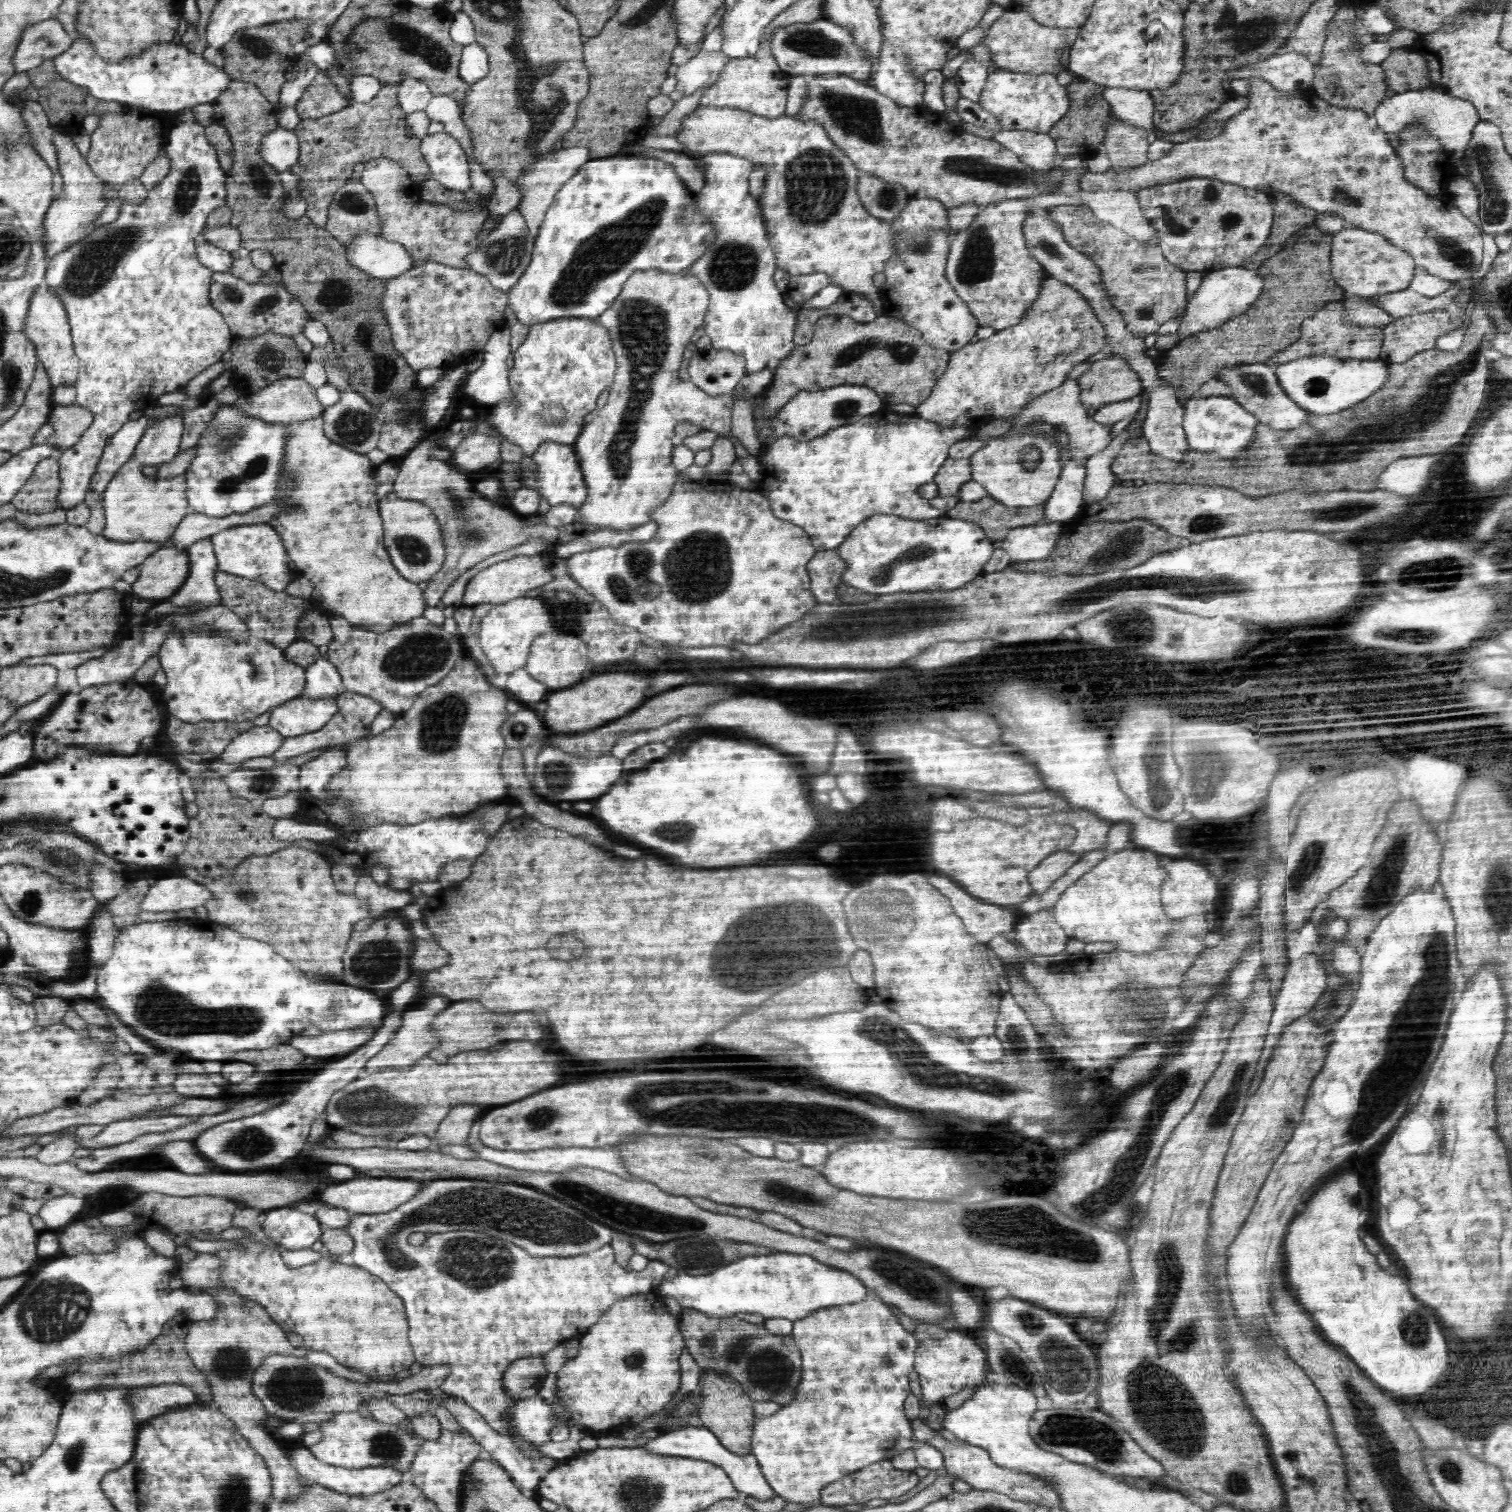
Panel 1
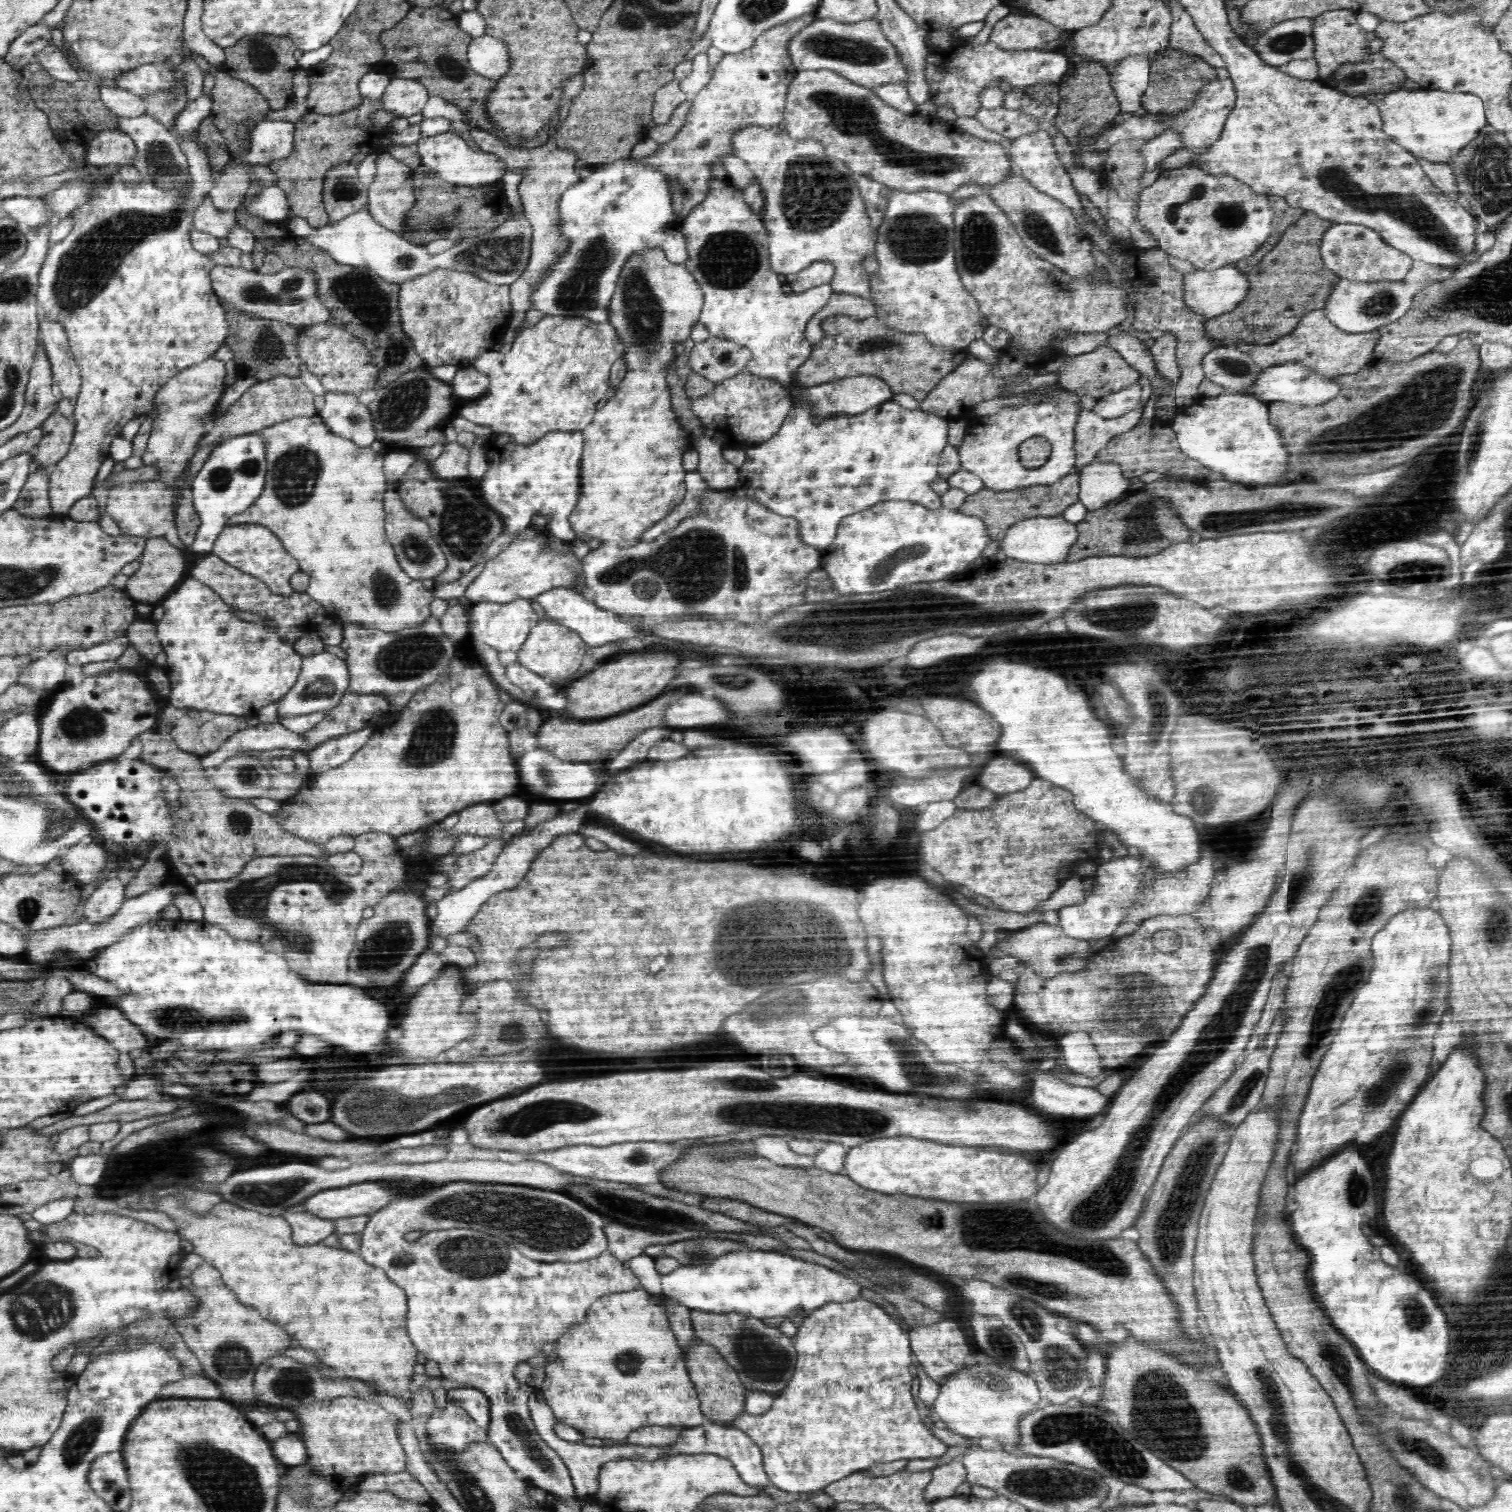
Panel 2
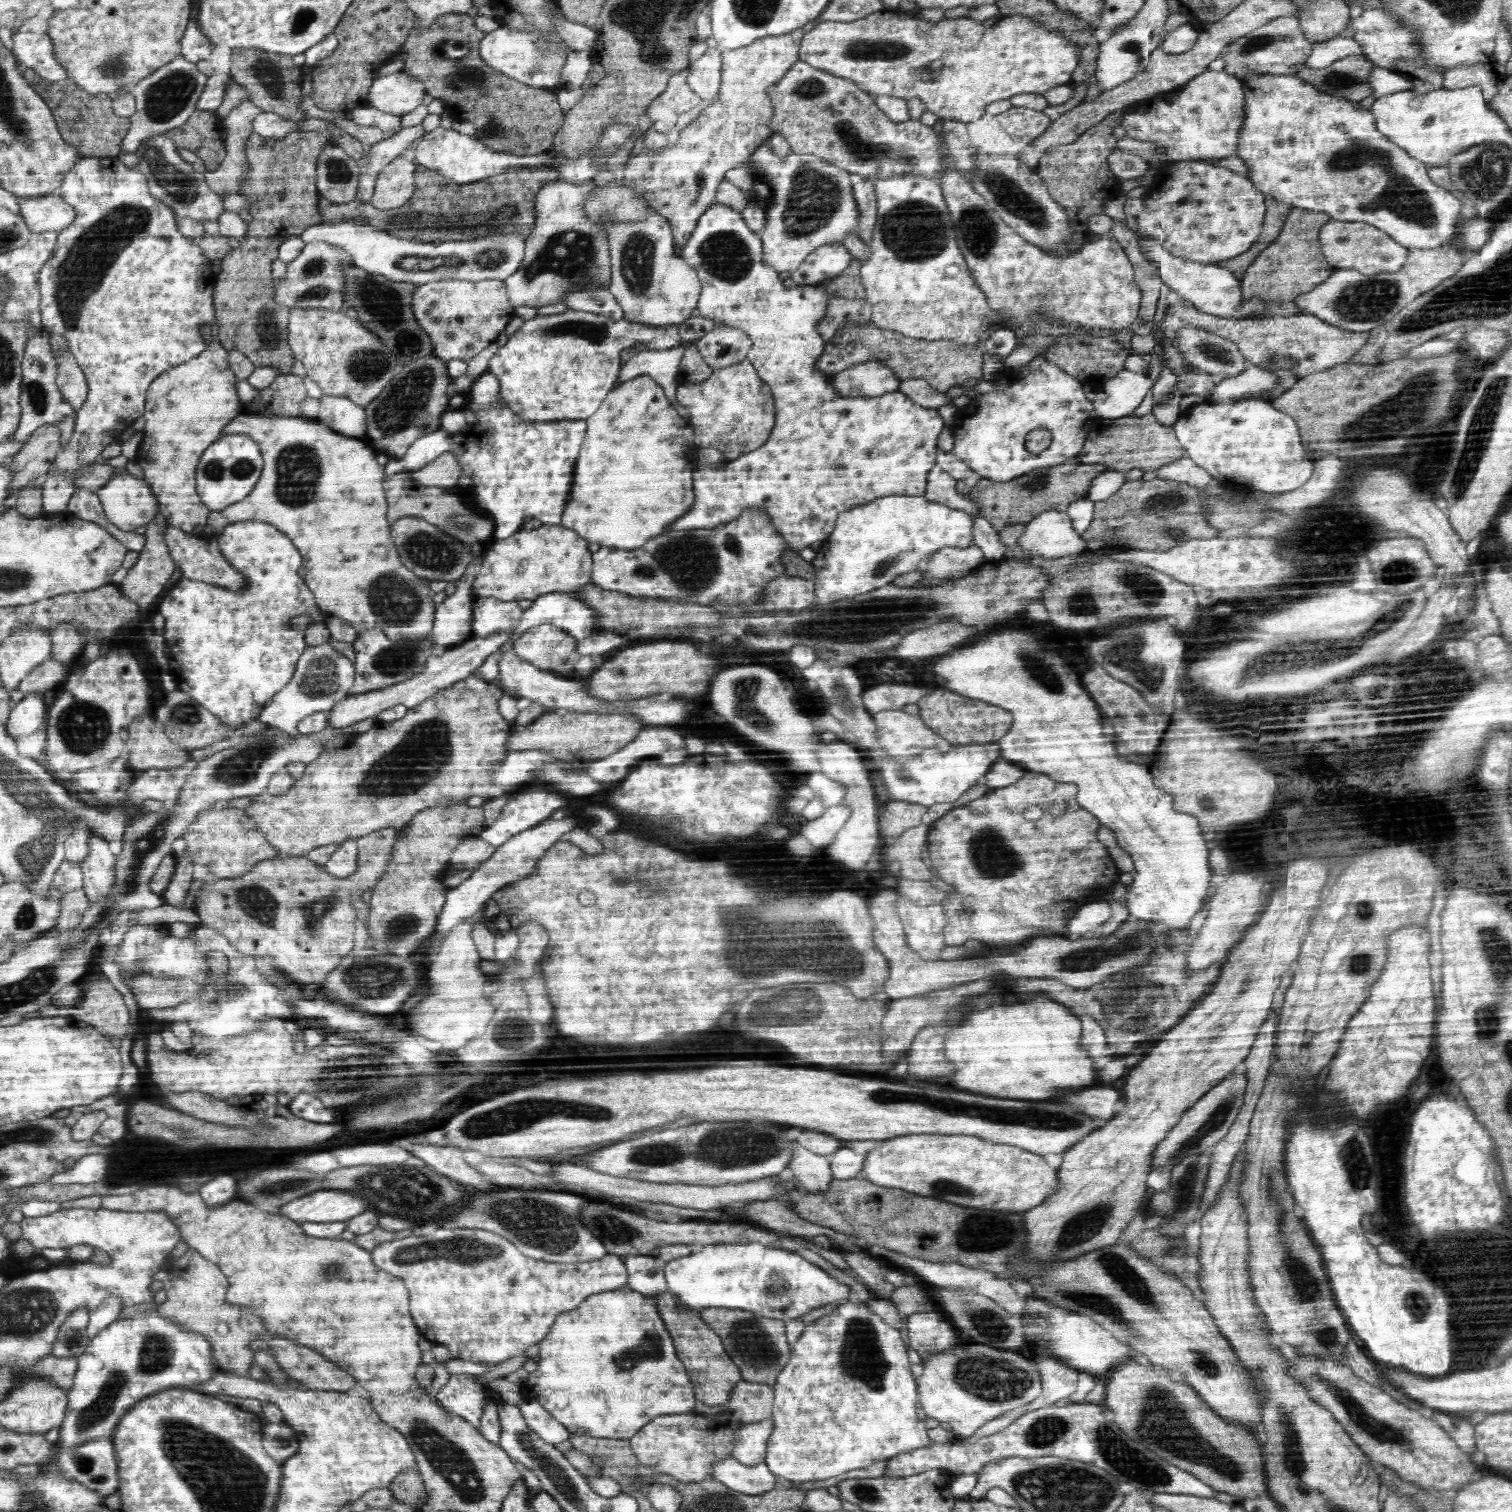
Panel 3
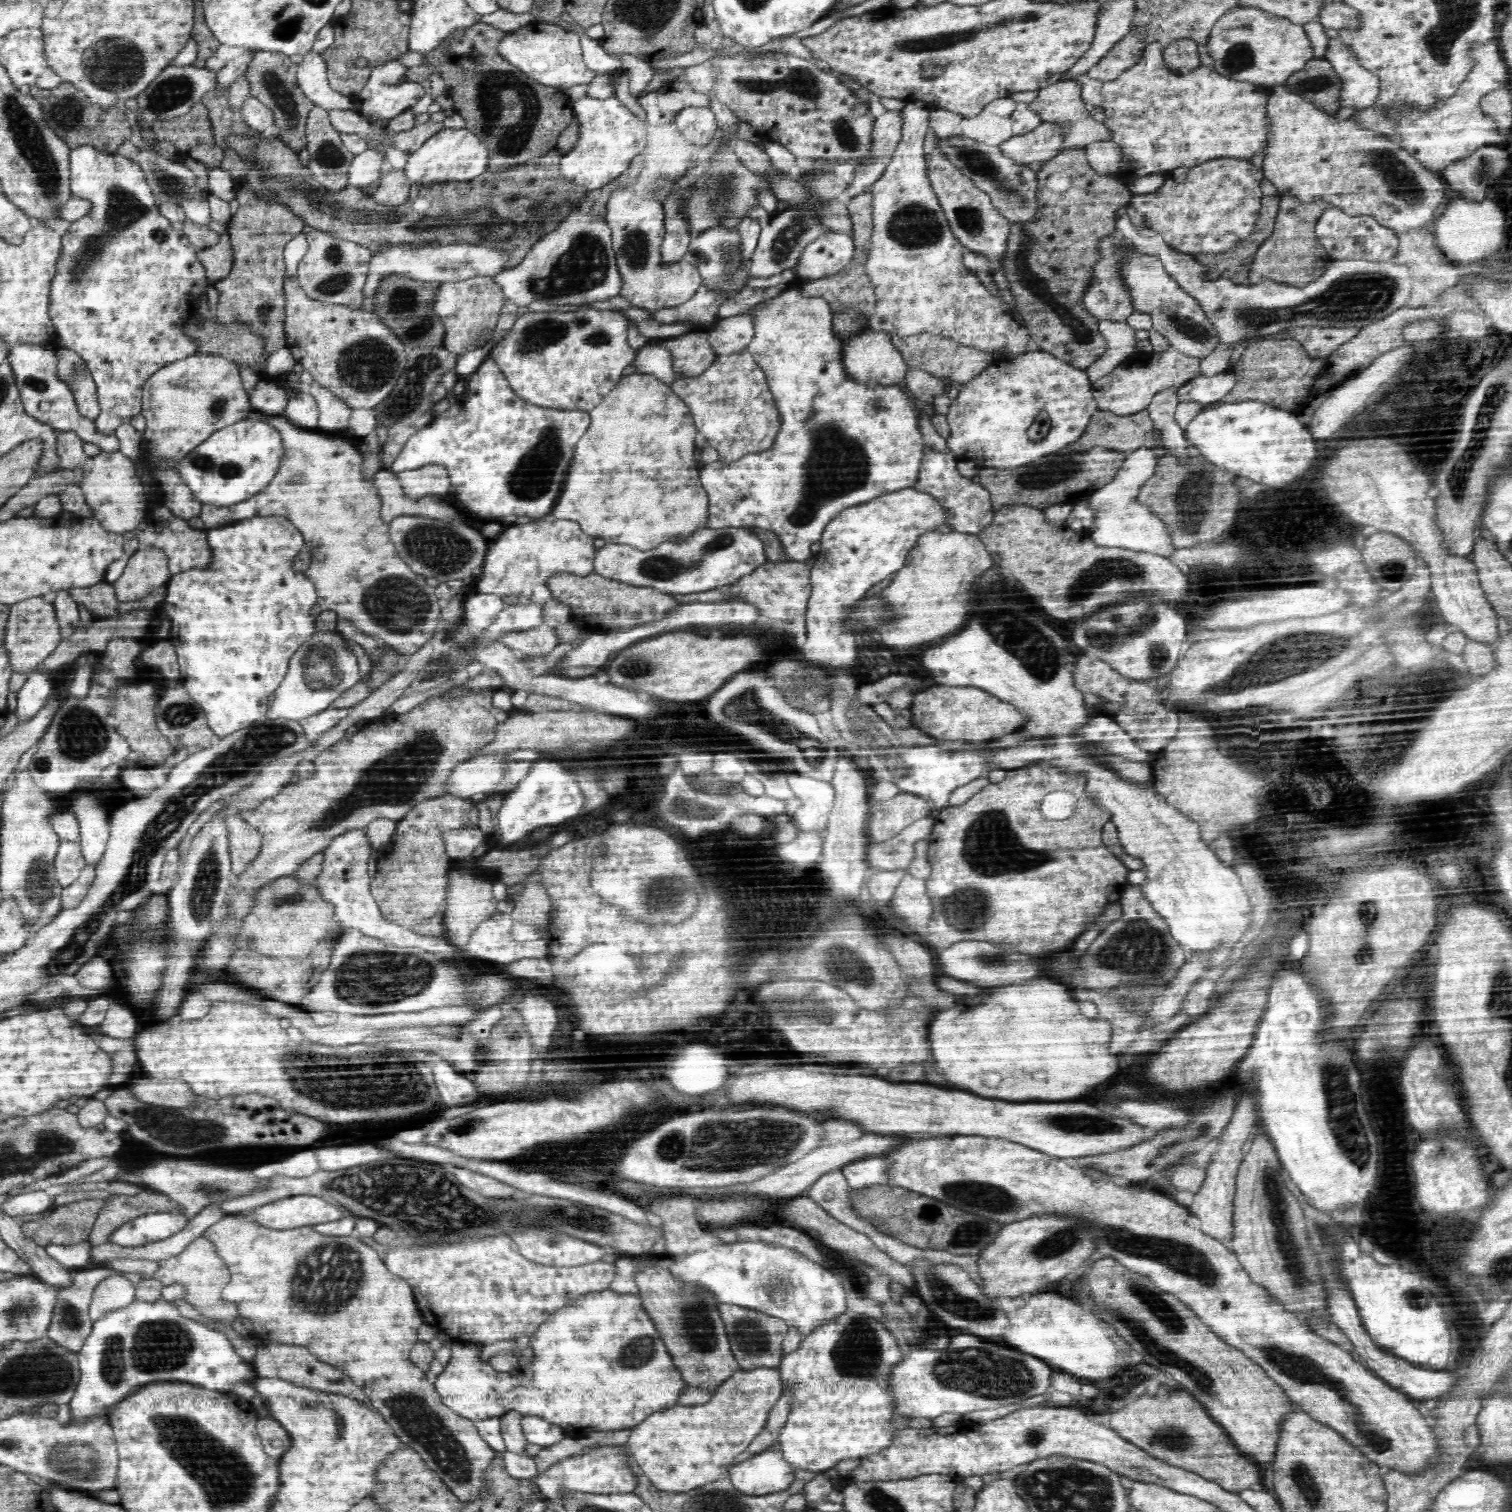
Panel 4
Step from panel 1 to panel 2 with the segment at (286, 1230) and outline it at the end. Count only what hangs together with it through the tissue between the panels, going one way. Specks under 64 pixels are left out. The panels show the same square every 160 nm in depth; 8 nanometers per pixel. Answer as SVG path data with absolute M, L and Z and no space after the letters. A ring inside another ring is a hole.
M287 1212L283 1217L292 1227L292 1243L298 1246L322 1243L336 1232L332 1219L320 1218L308 1212Z

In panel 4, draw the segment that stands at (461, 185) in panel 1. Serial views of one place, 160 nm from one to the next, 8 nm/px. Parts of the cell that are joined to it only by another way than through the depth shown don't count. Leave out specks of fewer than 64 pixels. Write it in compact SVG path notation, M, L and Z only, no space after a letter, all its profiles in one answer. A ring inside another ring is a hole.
M585 96L573 102L571 107L573 116L578 120L580 139L577 140L576 147L560 160L560 173L578 186L584 186L594 192L608 183L615 184L620 174L628 170L628 166L647 146L647 123L638 119L616 96L605 99ZM445 128L430 136L418 150L409 154L404 168L406 177L421 185L442 184L444 181L470 181L488 171L489 151L484 142L464 128Z

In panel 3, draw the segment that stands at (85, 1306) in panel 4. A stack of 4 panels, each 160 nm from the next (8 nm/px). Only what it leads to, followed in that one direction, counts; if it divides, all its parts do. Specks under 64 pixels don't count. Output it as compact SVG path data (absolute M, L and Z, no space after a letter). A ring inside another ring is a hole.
M80 1308L80 1310L74 1310L66 1318L66 1322L58 1330L58 1338L54 1342L52 1355L56 1358L74 1358L88 1350L90 1343L87 1335L89 1312L87 1308Z

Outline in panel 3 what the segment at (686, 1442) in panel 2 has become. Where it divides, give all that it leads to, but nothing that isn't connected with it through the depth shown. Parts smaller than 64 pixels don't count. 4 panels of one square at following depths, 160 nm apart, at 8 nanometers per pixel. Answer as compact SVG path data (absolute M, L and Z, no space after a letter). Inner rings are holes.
M771 1416L764 1418L760 1423L744 1425L735 1438L731 1457L744 1466L756 1466L757 1463L765 1462L765 1452L772 1429Z

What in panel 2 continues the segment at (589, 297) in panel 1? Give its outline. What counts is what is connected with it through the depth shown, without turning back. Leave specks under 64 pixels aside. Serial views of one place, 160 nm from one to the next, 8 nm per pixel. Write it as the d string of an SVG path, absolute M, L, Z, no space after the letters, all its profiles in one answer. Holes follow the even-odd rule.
M632 159L616 161L611 165L591 166L592 174L572 184L560 198L558 216L559 231L567 238L567 249L561 252L558 262L546 270L540 282L534 285L529 310L540 310L545 315L584 317L594 322L606 322L610 317L609 304L614 296L616 282L632 254L640 254L659 246L668 261L685 264L688 258L688 241L681 232L684 221L674 213L672 194L666 175L648 164Z

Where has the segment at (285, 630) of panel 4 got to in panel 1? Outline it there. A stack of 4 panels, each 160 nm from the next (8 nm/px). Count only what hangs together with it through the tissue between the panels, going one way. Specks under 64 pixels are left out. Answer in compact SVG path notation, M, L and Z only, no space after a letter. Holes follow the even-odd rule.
M268 523L246 524L221 530L211 536L211 541L217 568L222 572L257 580L276 592L285 591L288 584L300 576L301 571L296 570L286 547L282 546L282 537ZM195 629L192 632L178 632L174 630L174 636L170 636L162 644L159 651L162 670L166 672L168 679L164 687L164 702L168 706L166 712L176 716L182 722L244 722L253 720L264 712L272 711L280 705L300 696L306 687L306 670L294 662L288 662L284 652L279 647L258 639L252 634L246 639L232 640L228 637L220 637L220 632L215 636L208 636L208 629Z

